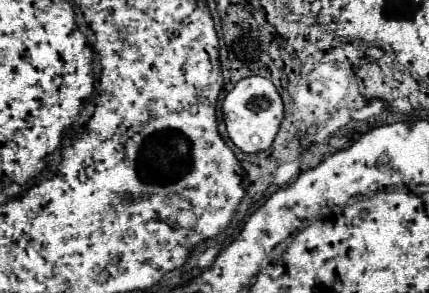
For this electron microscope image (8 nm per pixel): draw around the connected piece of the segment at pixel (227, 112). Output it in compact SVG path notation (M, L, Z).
M258 75L238 81L236 87L226 95L226 99L222 103L222 111L224 111L224 123L226 123L232 143L238 149L242 149L244 153L266 151L272 145L272 141L278 133L278 127L284 119L282 97L278 95L274 83L270 79L258 77Z

